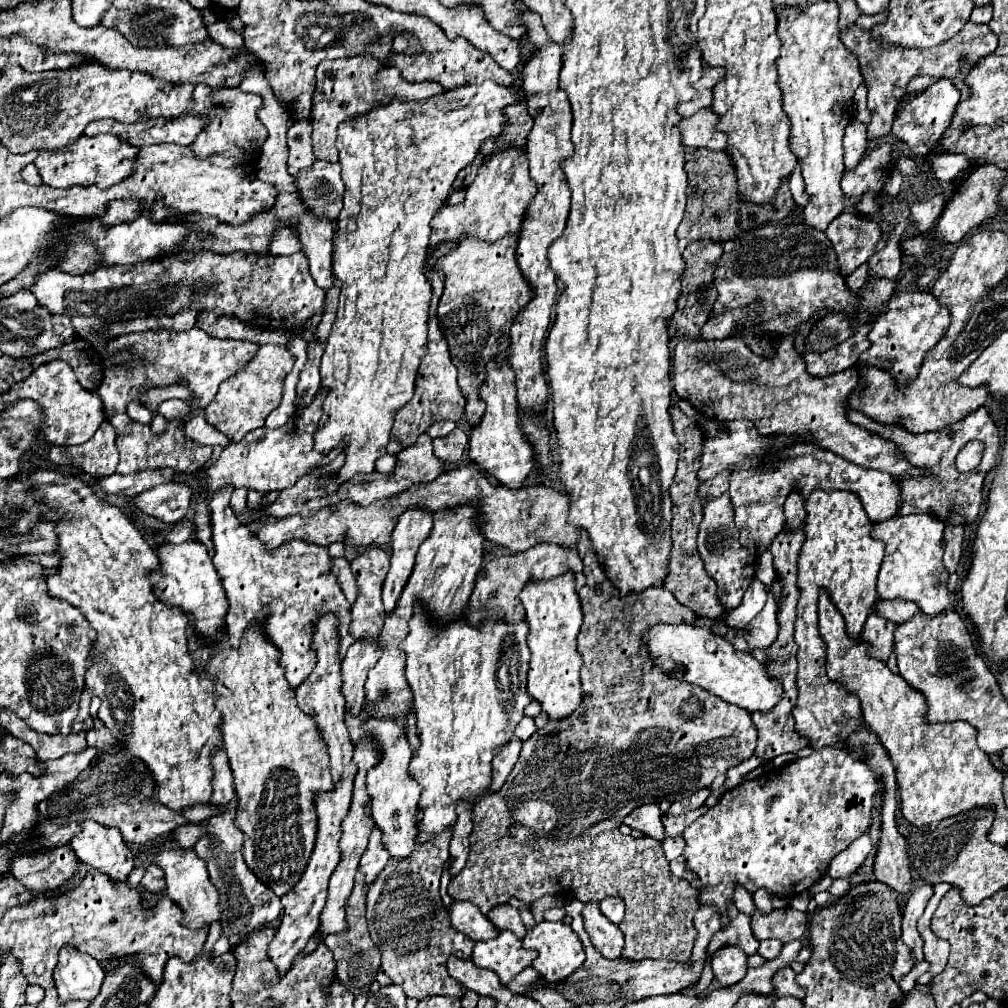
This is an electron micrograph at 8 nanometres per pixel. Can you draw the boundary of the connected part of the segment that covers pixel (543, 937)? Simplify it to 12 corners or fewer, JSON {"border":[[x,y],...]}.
{"border":[[537,923],[523,945],[533,969],[561,983],[583,963],[577,935],[563,923]]}

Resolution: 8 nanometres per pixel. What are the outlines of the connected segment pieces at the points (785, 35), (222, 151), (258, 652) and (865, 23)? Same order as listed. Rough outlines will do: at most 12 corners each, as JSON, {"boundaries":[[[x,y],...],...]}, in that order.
{"boundaries":[[[837,1],[775,7],[807,227],[843,213],[859,61]],[[197,85],[193,109],[209,125],[193,151],[255,163],[267,129],[261,97]],[[259,631],[189,649],[217,699],[249,869],[283,897],[329,755]],[[889,9],[875,15],[861,15],[857,25],[863,29],[883,23]]]}

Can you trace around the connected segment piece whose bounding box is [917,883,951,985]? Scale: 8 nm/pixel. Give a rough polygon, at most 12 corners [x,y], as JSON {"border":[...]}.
{"border":[[933,887],[925,913],[917,921],[929,971],[917,979],[927,985],[939,975],[949,957],[949,943],[933,935],[931,917],[951,887]]}

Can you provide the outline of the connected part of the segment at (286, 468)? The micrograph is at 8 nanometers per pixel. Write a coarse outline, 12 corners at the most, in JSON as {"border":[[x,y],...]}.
{"border":[[325,391],[261,427],[205,469],[207,493],[293,487],[335,449],[313,449]]}

